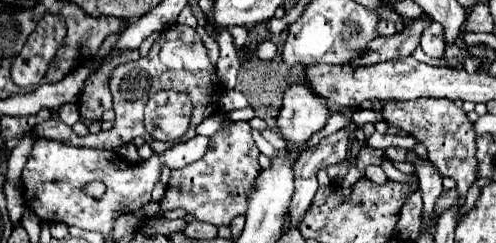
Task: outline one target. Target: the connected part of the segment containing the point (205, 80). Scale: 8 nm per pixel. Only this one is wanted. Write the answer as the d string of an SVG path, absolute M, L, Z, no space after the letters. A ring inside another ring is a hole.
M175 23L161 32L159 40L151 46L151 50L145 58L141 58L137 62L125 62L125 64L117 66L115 70L111 70L109 88L113 94L113 110L115 110L117 118L115 118L115 126L109 132L99 132L99 134L89 134L85 138L79 138L73 134L71 126L65 126L59 120L47 120L47 122L41 122L39 126L35 126L35 134L45 136L45 138L53 138L53 140L61 140L61 142L67 142L71 146L85 146L85 148L99 148L99 150L115 150L117 146L133 140L133 136L143 136L145 142L157 154L161 154L163 150L169 148L169 144L155 142L155 138L151 140L149 138L151 134L147 134L147 130L143 126L143 110L145 110L147 98L159 90L189 92L195 108L192 111L191 126L180 138L181 142L186 142L195 136L195 126L219 108L219 98L225 92L225 88L215 86L215 84L219 84L219 78L217 78L217 74L215 74L215 70L207 58L207 50L205 50L203 42L199 40L196 30Z

